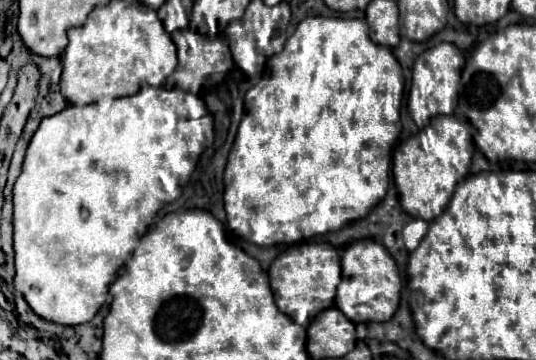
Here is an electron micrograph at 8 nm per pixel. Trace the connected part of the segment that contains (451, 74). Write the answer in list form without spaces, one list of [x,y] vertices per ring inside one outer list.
[[[439,43],[435,47],[423,51],[415,59],[411,91],[407,97],[407,109],[419,129],[427,127],[429,119],[435,115],[451,115],[453,113],[455,103],[457,103],[455,99],[457,99],[457,87],[459,87],[463,65],[465,65],[465,59],[453,43]]]

